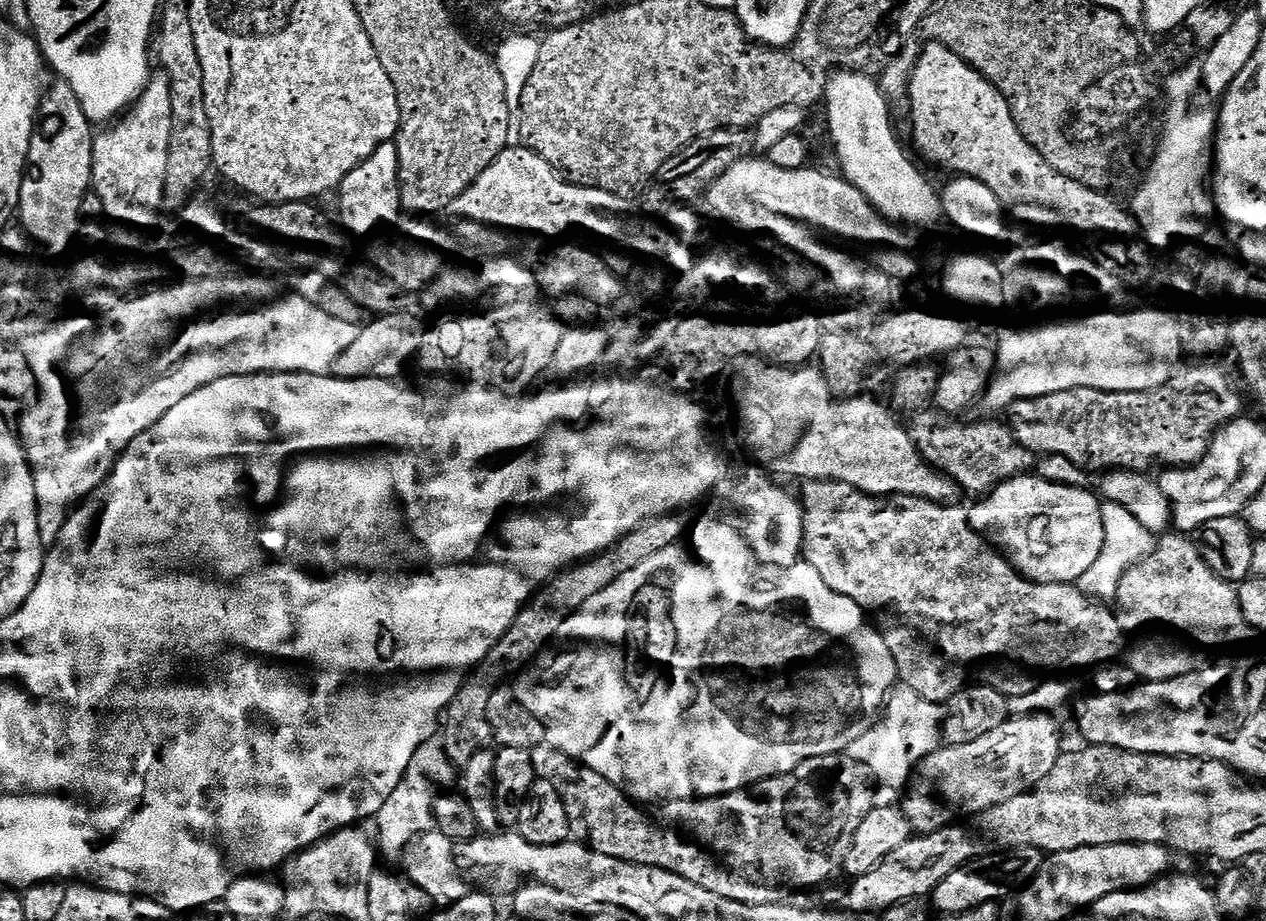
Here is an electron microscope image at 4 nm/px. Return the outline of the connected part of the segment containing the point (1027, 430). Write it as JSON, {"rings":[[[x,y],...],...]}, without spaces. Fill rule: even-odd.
{"rings":[[[1216,362],[1193,364],[1196,364],[1193,368],[1181,367],[1173,371],[1167,384],[1152,392],[1103,392],[1093,388],[1079,388],[1019,400],[1006,410],[1006,423],[1012,429],[1014,438],[1018,438],[1018,442],[1022,442],[1022,446],[1026,446],[1026,450],[1037,457],[1070,458],[1070,462],[1085,470],[1124,469],[1147,473],[1155,464],[1160,470],[1187,468],[1208,453],[1208,448],[1220,429],[1241,415],[1240,396],[1236,393],[1231,378]]]}

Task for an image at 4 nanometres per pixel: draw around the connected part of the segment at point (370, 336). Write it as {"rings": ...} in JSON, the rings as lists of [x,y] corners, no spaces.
{"rings":[[[411,311],[393,312],[390,315],[375,317],[368,326],[361,327],[358,338],[354,340],[350,349],[332,363],[333,375],[340,379],[389,379],[397,375],[398,364],[408,358],[415,357],[421,345],[425,325],[421,323]]]}

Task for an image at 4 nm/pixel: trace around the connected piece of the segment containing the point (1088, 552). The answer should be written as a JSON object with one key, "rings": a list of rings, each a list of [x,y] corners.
{"rings":[[[1025,474],[1007,480],[987,496],[977,499],[976,505],[968,508],[968,521],[993,548],[1006,557],[1009,564],[1038,584],[1076,584],[1091,564],[1102,554],[1104,527],[1102,526],[1101,501],[1095,491],[1088,488],[1071,488],[1054,482],[1041,480],[1035,474]]]}

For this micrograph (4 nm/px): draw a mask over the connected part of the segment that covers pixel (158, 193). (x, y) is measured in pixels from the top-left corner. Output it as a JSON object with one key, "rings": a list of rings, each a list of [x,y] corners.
{"rings":[[[163,74],[153,75],[137,96],[134,107],[105,128],[108,129],[92,141],[91,191],[102,198],[104,214],[109,221],[112,219],[120,224],[148,228],[156,220],[156,212],[152,208],[159,209],[164,202],[166,154],[170,150],[172,133],[167,78]]]}

